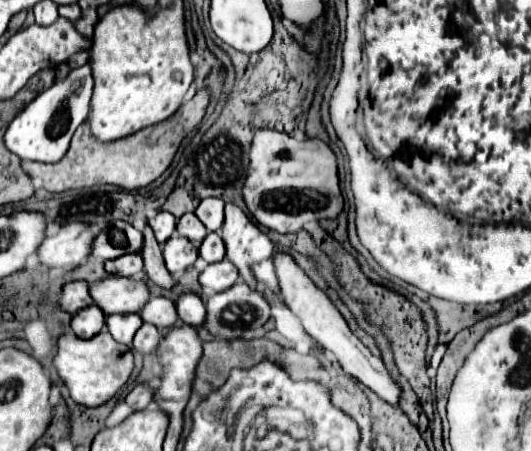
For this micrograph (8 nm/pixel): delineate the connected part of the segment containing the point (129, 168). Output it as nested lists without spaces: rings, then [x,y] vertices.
[[[198,90],[190,102],[180,106],[180,110],[172,118],[168,118],[168,122],[160,122],[156,126],[150,126],[148,130],[140,130],[132,138],[122,138],[120,142],[106,142],[106,144],[96,142],[96,138],[92,138],[88,130],[88,122],[84,122],[82,126],[78,126],[76,134],[72,136],[70,148],[60,162],[38,164],[38,162],[24,160],[22,168],[32,180],[42,180],[48,192],[86,188],[94,184],[114,184],[126,190],[148,186],[170,166],[184,136],[200,124],[208,100],[210,100],[208,90]]]

